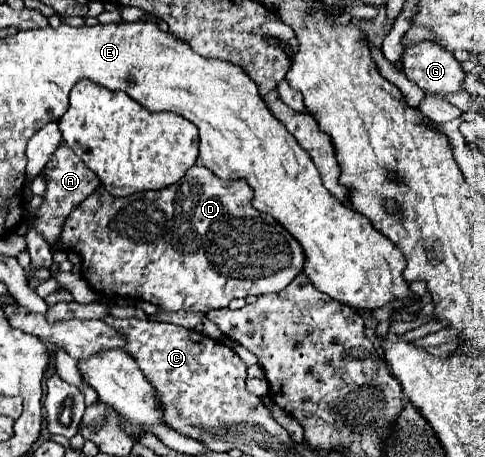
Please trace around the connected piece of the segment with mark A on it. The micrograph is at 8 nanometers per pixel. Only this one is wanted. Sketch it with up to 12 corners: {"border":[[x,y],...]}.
{"border":[[62,143],[46,165],[36,229],[54,247],[100,179]]}

